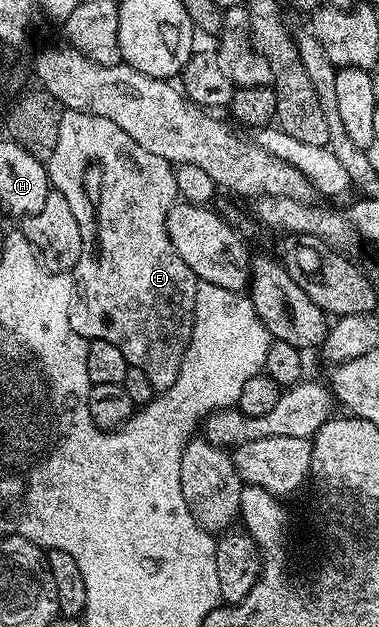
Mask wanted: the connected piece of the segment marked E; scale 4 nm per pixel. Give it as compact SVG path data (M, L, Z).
M70 110L64 111L61 127L57 130L57 147L54 148L53 154L45 163L52 189L60 192L65 198L65 202L69 202L69 210L73 210L73 218L77 218L77 226L81 234L81 256L73 269L78 298L71 301L69 309L69 322L73 326L73 330L77 330L77 334L81 334L88 342L93 340L113 342L113 346L117 346L117 350L121 350L121 354L125 354L128 365L143 371L145 378L149 378L149 382L153 382L156 393L169 390L169 386L173 386L173 382L177 382L177 374L181 370L185 350L191 341L191 331L195 321L197 286L199 285L199 280L193 274L193 270L189 270L189 266L185 266L181 254L177 254L177 250L173 250L173 242L169 238L167 229L167 215L179 196L175 181L175 168L170 160L157 158L157 154L149 154L149 150L145 150L145 146L137 146L137 142L133 142L133 138L129 138L129 134L125 134L125 130L121 130L121 126L109 122L109 118L97 118L97 114Z

